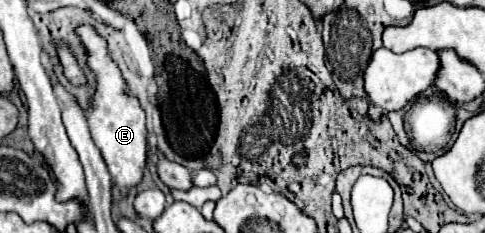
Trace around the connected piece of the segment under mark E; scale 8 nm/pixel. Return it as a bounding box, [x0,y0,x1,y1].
[77,27,147,193]

